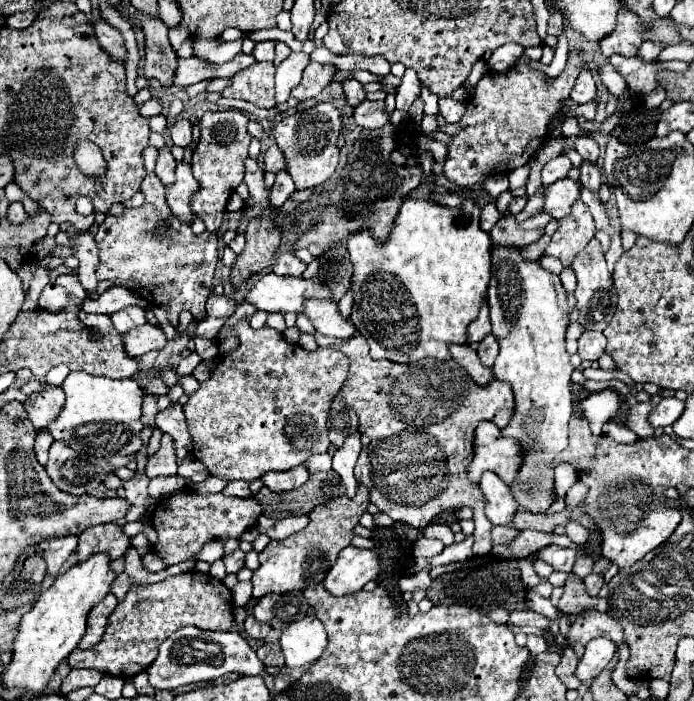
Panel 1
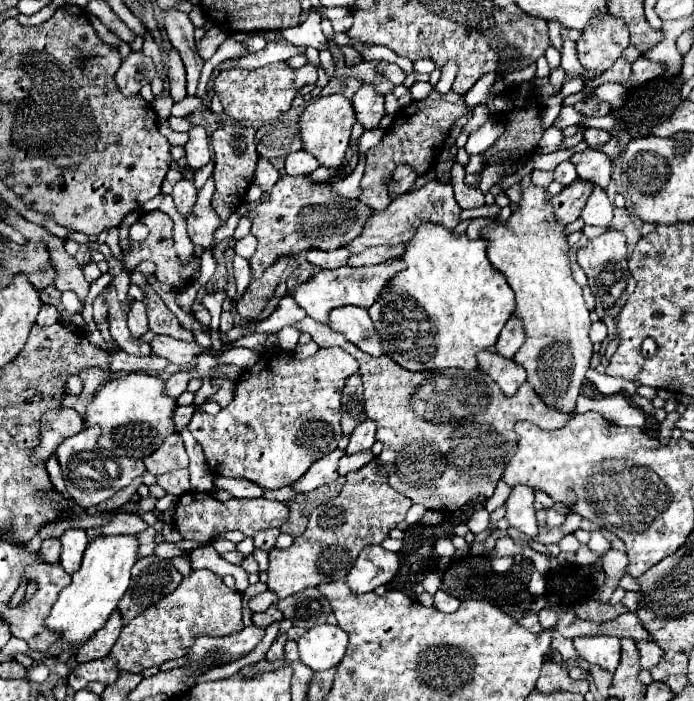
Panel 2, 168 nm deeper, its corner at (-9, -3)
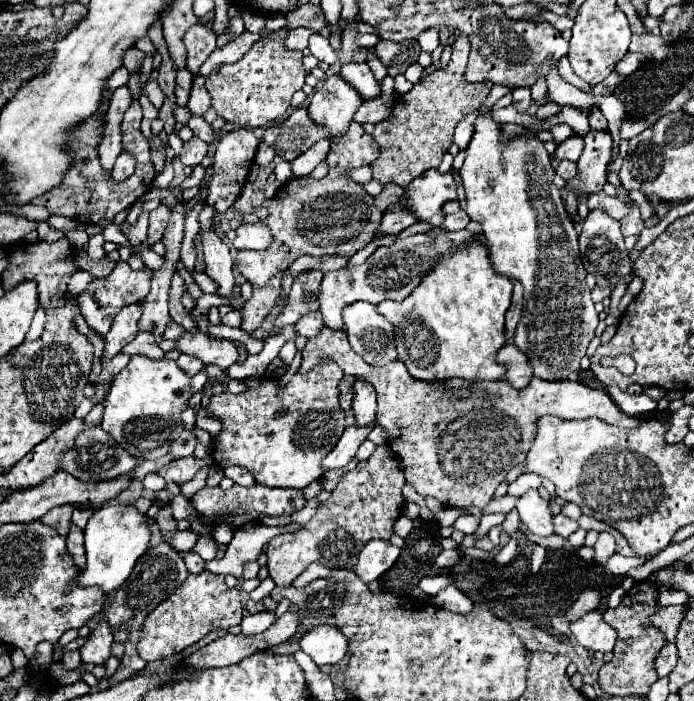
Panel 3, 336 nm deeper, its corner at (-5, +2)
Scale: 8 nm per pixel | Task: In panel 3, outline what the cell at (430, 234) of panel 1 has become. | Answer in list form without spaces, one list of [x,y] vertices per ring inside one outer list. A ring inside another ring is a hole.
[[[478,240],[474,242],[464,242],[462,246],[452,246],[448,250],[448,254],[442,254],[434,268],[424,274],[422,282],[414,288],[414,292],[404,298],[402,302],[396,302],[396,300],[384,300],[380,302],[376,308],[378,312],[394,326],[394,340],[396,340],[396,352],[398,352],[398,358],[406,364],[408,372],[414,376],[414,378],[420,378],[420,380],[446,380],[446,378],[454,378],[454,376],[460,376],[460,378],[466,378],[466,380],[474,380],[474,378],[482,378],[482,380],[500,380],[504,376],[504,368],[496,364],[494,356],[496,352],[506,344],[506,338],[504,338],[504,314],[506,310],[510,308],[510,298],[512,298],[512,282],[508,278],[500,278],[494,270],[492,270],[492,264],[488,262],[488,250],[484,250],[484,244],[480,244]]]

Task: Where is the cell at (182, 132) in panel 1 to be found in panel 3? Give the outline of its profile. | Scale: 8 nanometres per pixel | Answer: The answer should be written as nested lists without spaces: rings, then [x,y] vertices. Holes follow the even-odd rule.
[[[192,136],[188,142],[184,142],[180,160],[184,166],[198,166],[206,154],[208,154],[208,144],[198,136]]]

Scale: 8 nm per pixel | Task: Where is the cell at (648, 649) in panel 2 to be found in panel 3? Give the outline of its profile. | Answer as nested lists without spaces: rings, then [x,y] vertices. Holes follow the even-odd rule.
[[[666,644],[666,646],[658,652],[658,656],[656,656],[656,660],[654,660],[654,668],[656,668],[658,676],[668,676],[668,674],[672,672],[674,664],[676,664],[676,658],[678,658],[676,646],[674,646],[674,644]]]

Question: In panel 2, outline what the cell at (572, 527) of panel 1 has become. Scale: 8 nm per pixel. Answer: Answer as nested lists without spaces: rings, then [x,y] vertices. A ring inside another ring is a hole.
[[[592,531],[592,537],[590,537],[588,547],[590,547],[592,553],[596,553],[596,555],[604,555],[604,553],[610,549],[610,541],[602,535],[602,531]]]

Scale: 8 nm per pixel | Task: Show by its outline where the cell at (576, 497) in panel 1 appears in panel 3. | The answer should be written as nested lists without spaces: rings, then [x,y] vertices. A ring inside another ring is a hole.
[[[564,514],[554,516],[554,532],[560,534],[562,538],[568,538],[572,532],[578,530],[578,522],[572,518],[566,518]]]

